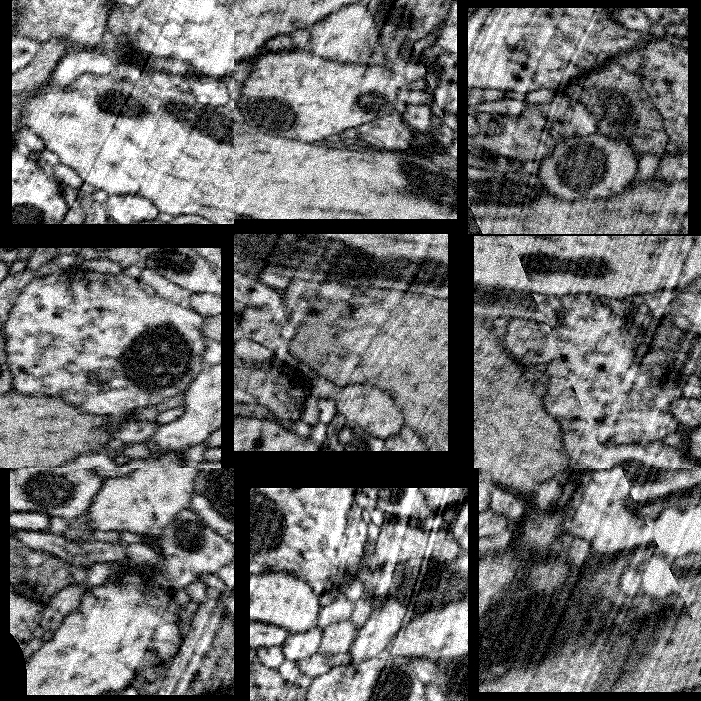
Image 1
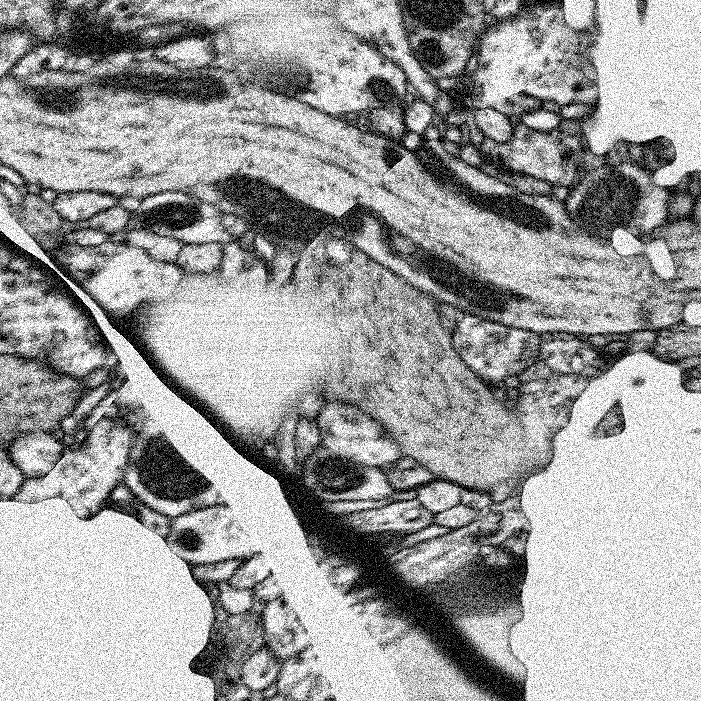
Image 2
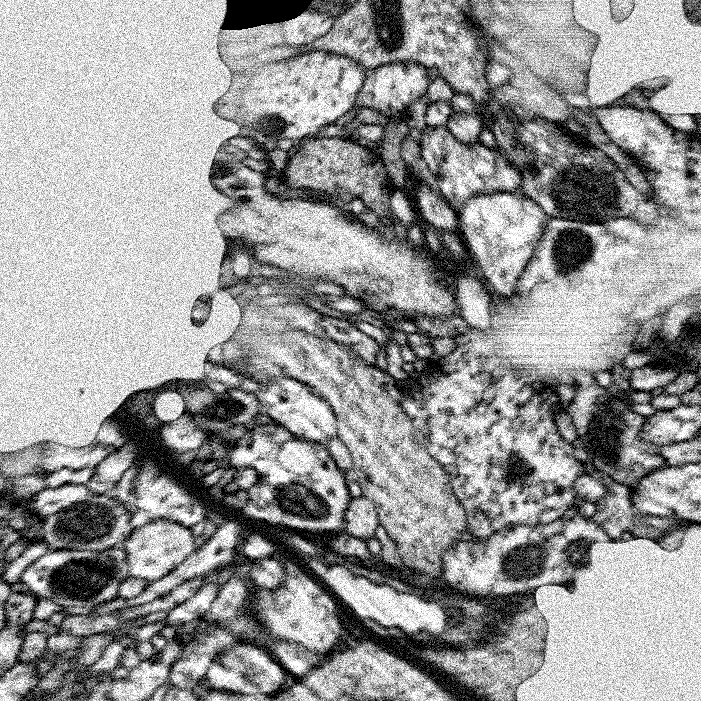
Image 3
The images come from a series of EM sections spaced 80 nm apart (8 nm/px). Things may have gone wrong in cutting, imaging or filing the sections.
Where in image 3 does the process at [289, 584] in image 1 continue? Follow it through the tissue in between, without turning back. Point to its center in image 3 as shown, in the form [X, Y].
[158, 551]

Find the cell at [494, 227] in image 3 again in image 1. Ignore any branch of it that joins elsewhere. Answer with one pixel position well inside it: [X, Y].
[597, 168]

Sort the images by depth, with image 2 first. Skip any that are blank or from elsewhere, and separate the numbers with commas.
2, 1, 3

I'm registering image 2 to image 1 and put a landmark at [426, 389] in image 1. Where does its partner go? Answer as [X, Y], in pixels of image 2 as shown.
[424, 424]

